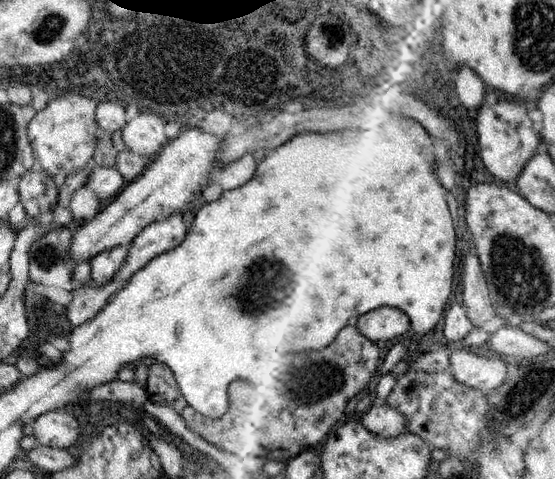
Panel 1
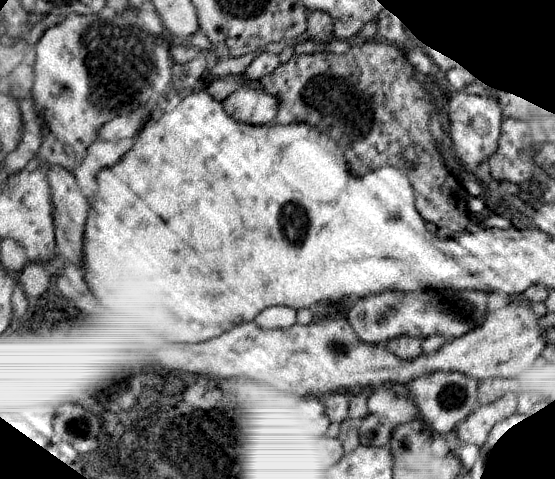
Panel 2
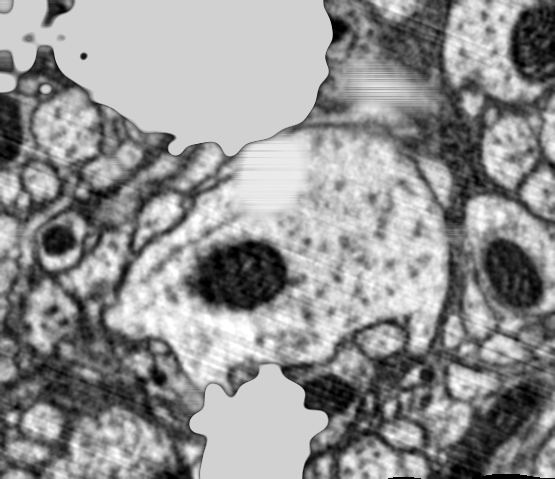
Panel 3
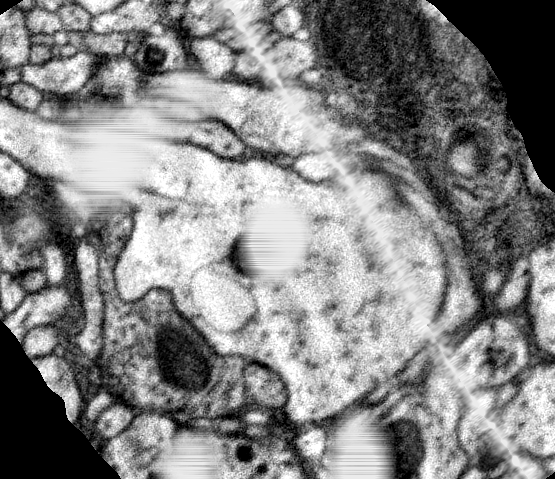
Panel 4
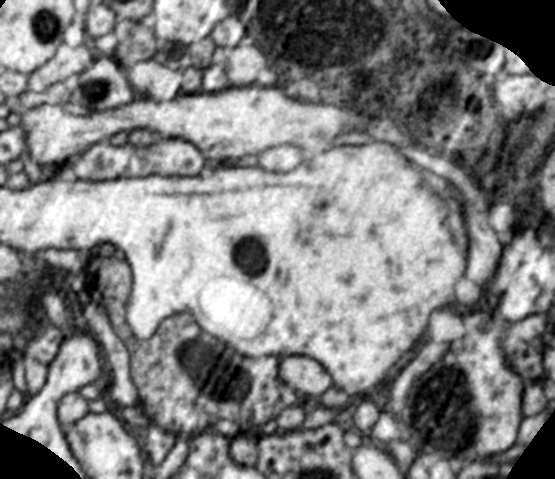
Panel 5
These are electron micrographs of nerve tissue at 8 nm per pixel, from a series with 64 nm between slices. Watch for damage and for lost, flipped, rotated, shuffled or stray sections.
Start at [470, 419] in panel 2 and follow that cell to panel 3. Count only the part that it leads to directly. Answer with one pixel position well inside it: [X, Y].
[4, 233]

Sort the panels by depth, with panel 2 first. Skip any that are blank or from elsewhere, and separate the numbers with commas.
2, 5, 4, 1, 3

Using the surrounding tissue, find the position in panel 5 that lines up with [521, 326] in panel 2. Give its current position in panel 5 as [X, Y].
[34, 150]

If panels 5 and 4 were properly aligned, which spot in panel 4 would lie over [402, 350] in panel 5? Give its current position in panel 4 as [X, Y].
[366, 390]

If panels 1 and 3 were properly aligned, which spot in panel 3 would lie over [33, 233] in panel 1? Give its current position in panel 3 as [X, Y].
[40, 213]

